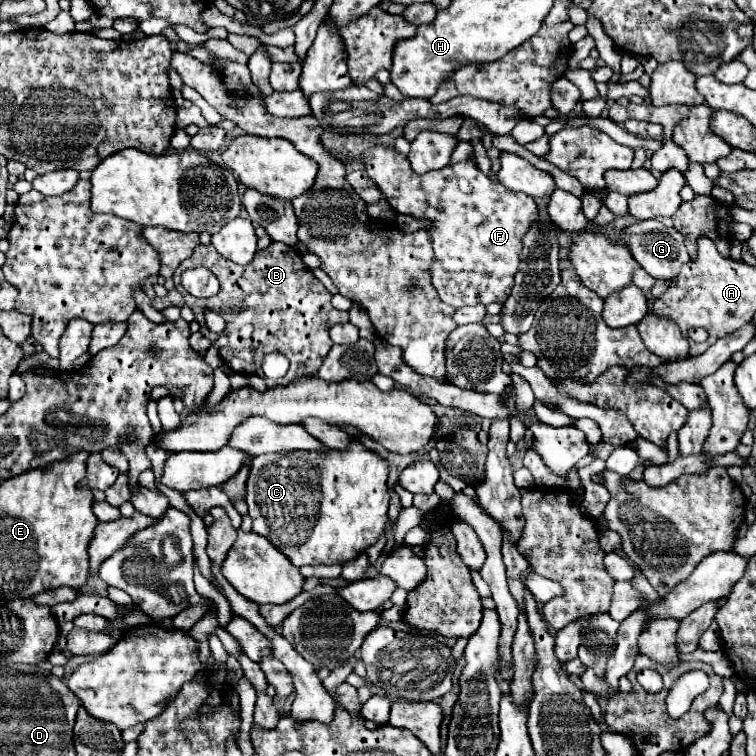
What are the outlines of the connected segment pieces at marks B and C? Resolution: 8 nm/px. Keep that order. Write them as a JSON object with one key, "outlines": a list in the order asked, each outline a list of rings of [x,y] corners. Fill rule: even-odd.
{"outlines":[[[[271,243],[267,249],[255,251],[253,261],[247,265],[235,265],[233,261],[219,255],[213,245],[199,245],[193,255],[181,263],[173,277],[177,277],[175,289],[181,291],[185,303],[195,313],[195,319],[201,325],[201,333],[211,343],[219,343],[219,355],[225,365],[235,373],[261,375],[267,387],[291,383],[301,375],[315,375],[333,345],[329,339],[329,329],[335,323],[349,321],[347,311],[337,311],[331,305],[331,293],[325,291],[325,285],[301,261],[301,253],[295,247],[285,247],[285,243]],[[199,265],[207,267],[221,285],[219,293],[209,299],[197,299],[181,287],[181,273]],[[203,307],[215,309],[225,319],[227,325],[221,333],[211,333],[205,327]],[[269,353],[283,353],[289,359],[291,365],[285,377],[269,379],[263,375],[261,361]]],[[[359,441],[349,449],[351,451],[325,449],[325,455],[313,455],[313,451],[271,453],[253,457],[251,461],[245,501],[253,519],[253,531],[267,537],[295,567],[345,565],[355,561],[367,547],[375,545],[377,539],[385,535],[385,525],[389,523],[389,463],[363,447]]]]}

